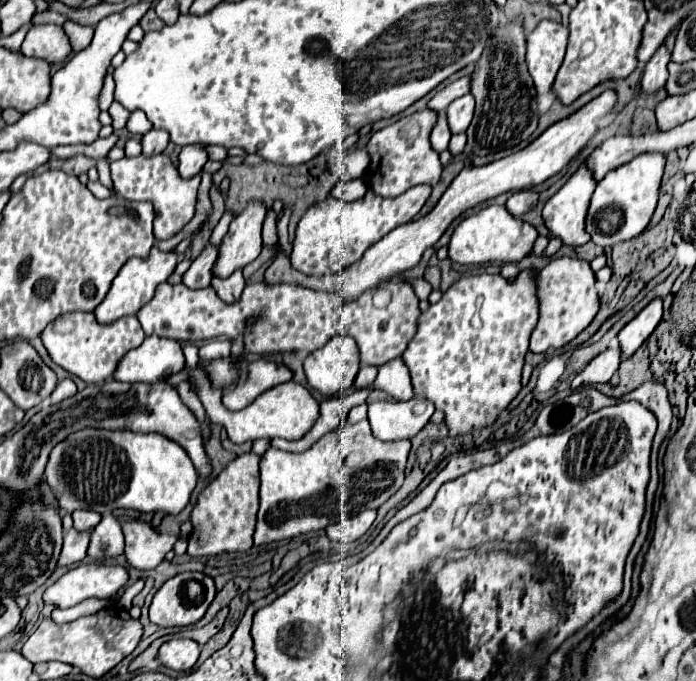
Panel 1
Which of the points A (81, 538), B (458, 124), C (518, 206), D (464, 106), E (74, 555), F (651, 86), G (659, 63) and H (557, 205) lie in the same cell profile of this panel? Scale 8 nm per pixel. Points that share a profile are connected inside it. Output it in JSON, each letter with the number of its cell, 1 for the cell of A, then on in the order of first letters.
{"A":1,"B":2,"C":3,"D":2,"E":1,"F":4,"G":4,"H":5}

